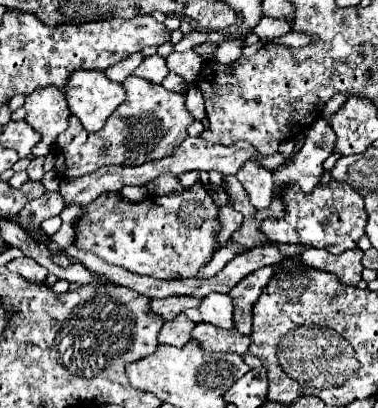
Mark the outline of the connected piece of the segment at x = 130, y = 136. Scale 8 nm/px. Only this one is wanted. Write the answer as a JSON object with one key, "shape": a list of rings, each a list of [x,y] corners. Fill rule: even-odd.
{"shape":[[[135,75],[127,77],[121,85],[127,97],[123,105],[107,119],[101,131],[87,133],[79,119],[69,117],[69,127],[57,137],[55,143],[55,171],[59,177],[81,177],[97,171],[101,165],[143,165],[175,153],[175,149],[185,141],[187,127],[195,121],[185,109],[185,95],[175,91],[163,93],[161,85],[149,83]],[[125,147],[135,149],[125,153]],[[137,147],[149,147],[149,151]]]}

